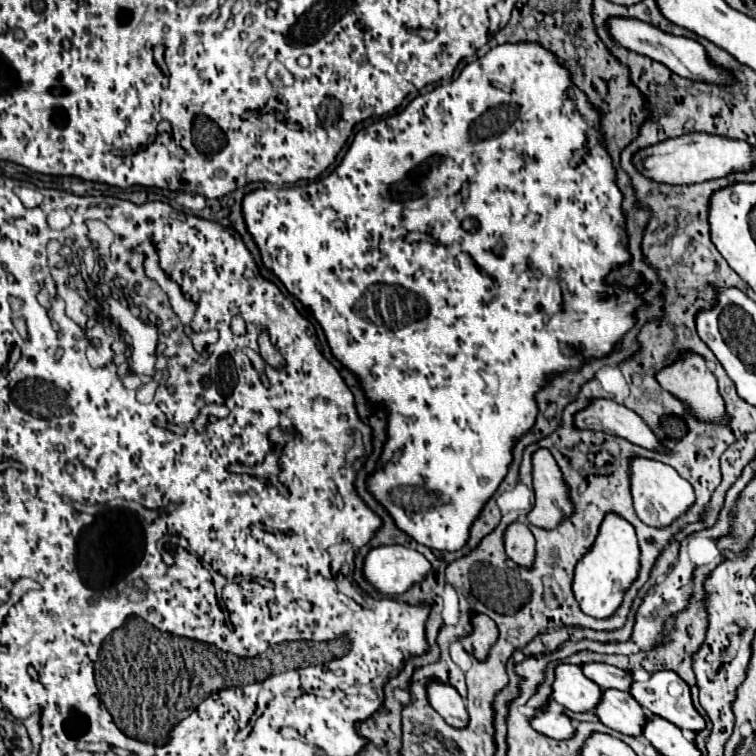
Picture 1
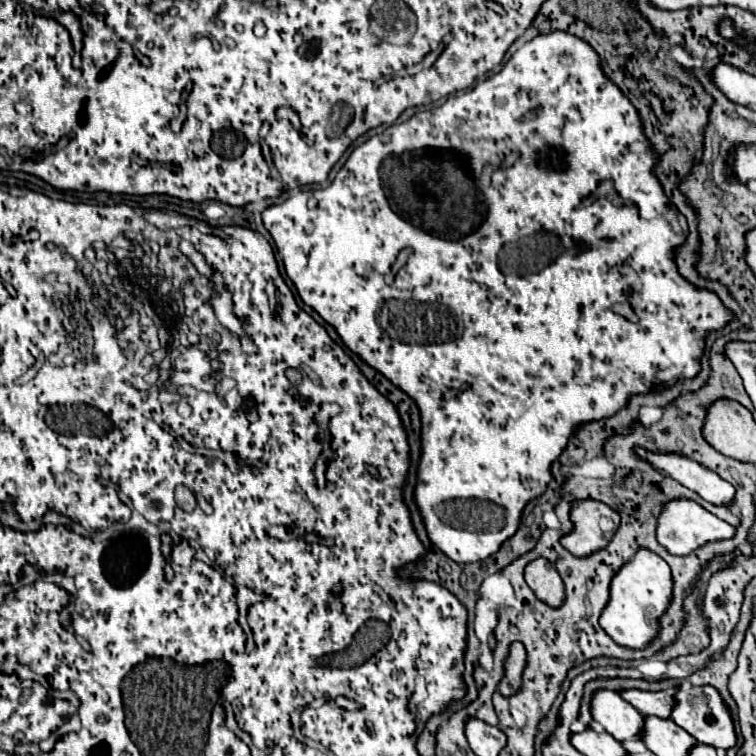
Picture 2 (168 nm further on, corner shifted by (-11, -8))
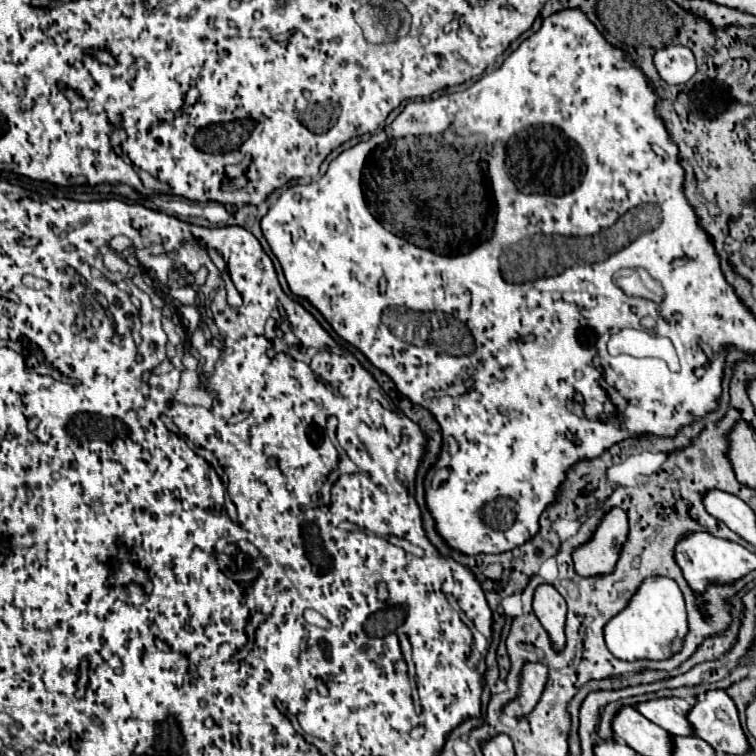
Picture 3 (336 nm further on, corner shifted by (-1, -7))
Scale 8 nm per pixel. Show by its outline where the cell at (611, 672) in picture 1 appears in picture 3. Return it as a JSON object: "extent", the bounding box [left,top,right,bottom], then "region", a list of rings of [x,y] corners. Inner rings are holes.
{"extent":[637,697,695,737],"region":[[[663,697],[639,705],[637,711],[675,737],[693,737],[695,729],[687,721],[687,713],[691,711],[691,707],[693,705],[685,699]]]}

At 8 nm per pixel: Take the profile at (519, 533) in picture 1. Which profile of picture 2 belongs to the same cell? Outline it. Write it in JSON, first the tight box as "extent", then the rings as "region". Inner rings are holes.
{"extent":[525,556,563,606],"region":[[[539,556],[525,566],[525,582],[531,586],[531,590],[537,594],[537,598],[547,602],[549,606],[563,604],[561,576],[557,574],[555,566],[547,558]]]}

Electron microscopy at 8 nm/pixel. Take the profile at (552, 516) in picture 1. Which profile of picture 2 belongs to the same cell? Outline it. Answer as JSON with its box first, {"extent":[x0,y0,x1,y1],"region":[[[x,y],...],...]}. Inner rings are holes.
{"extent":[559,500,619,556],"region":[[[571,500],[569,518],[573,530],[563,534],[559,542],[573,556],[587,556],[599,550],[619,526],[619,514],[595,500]]]}

